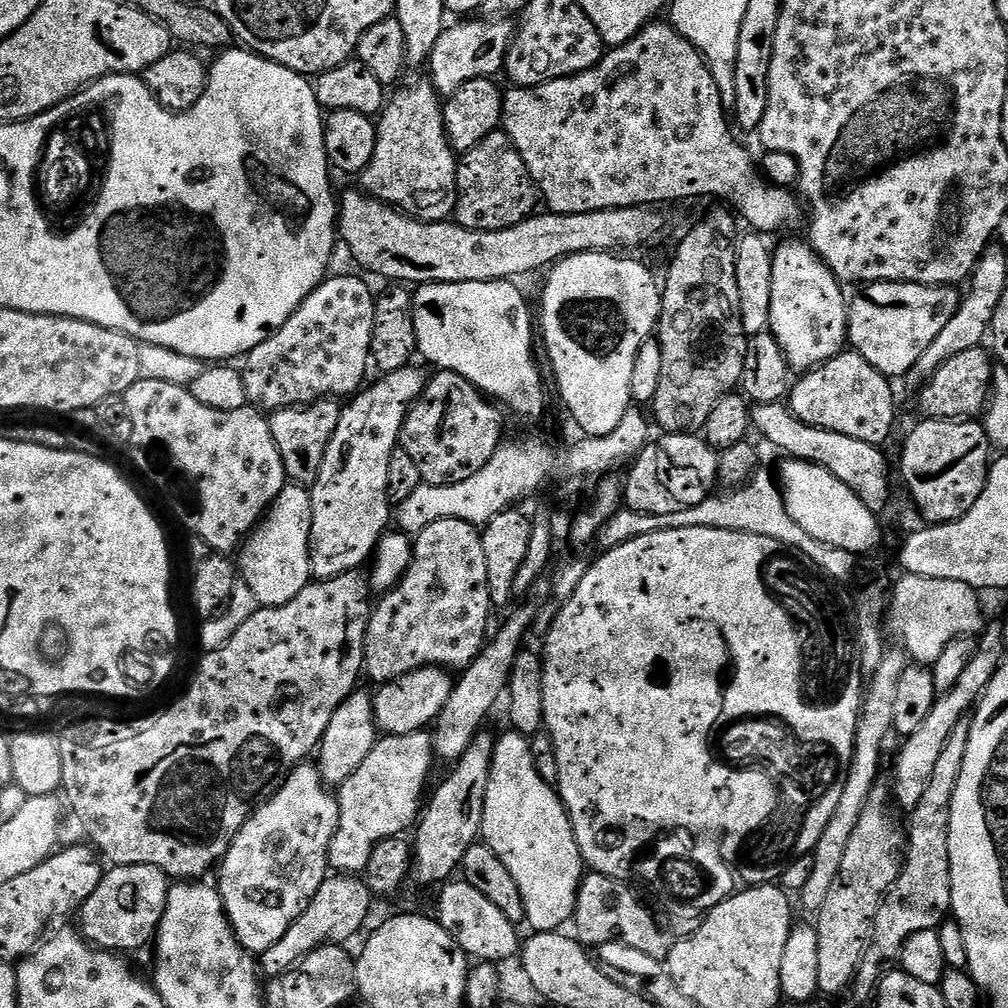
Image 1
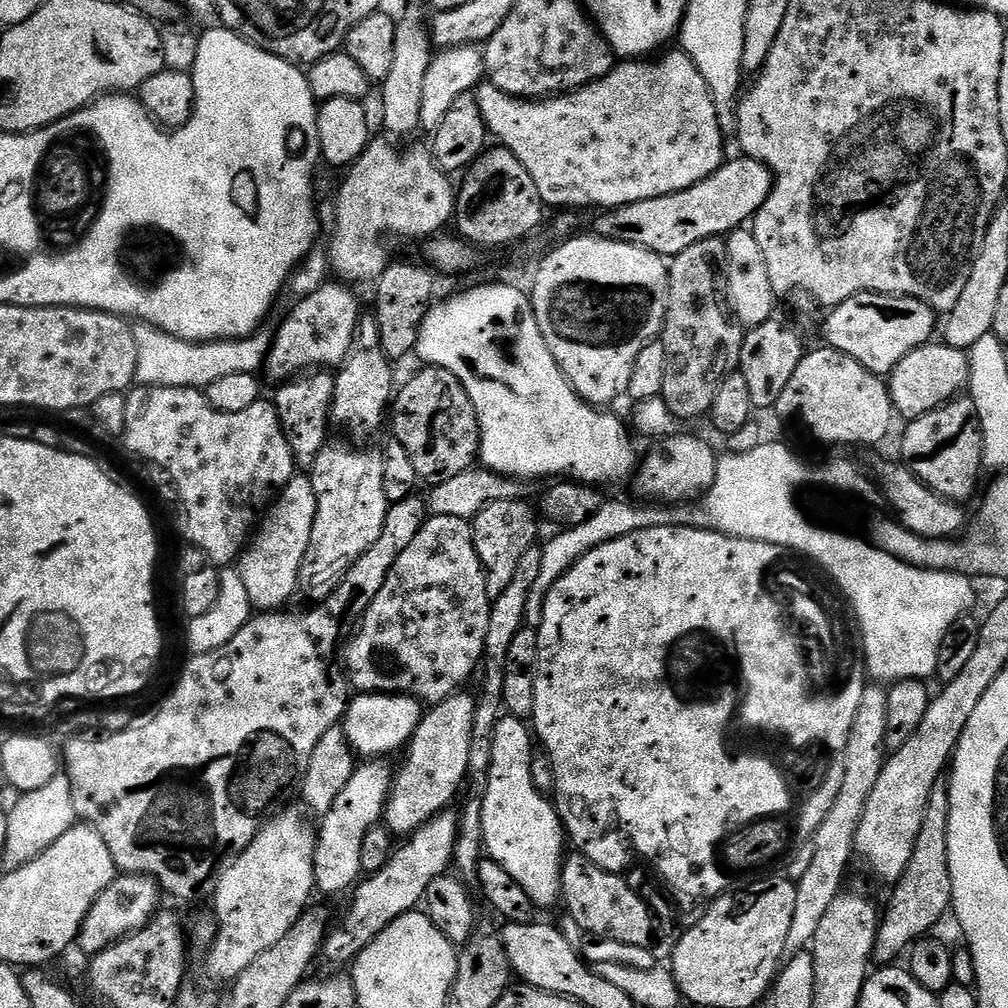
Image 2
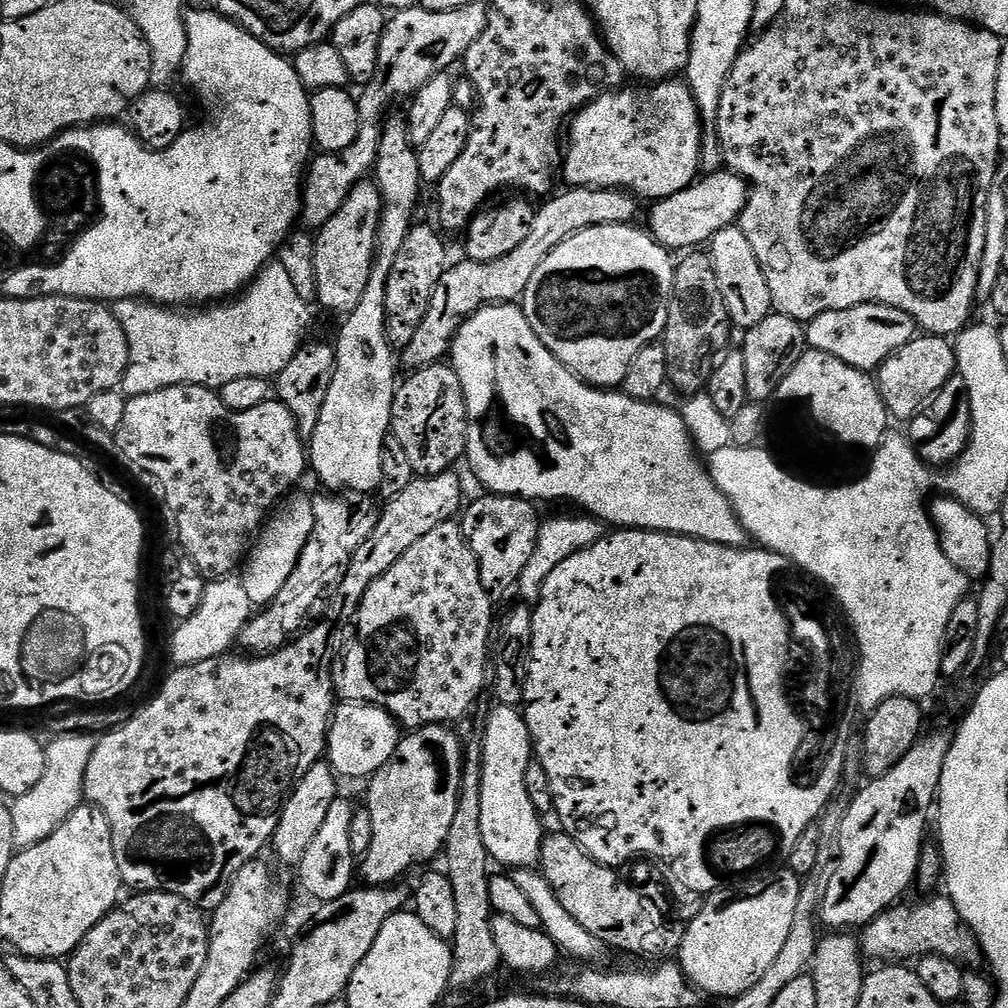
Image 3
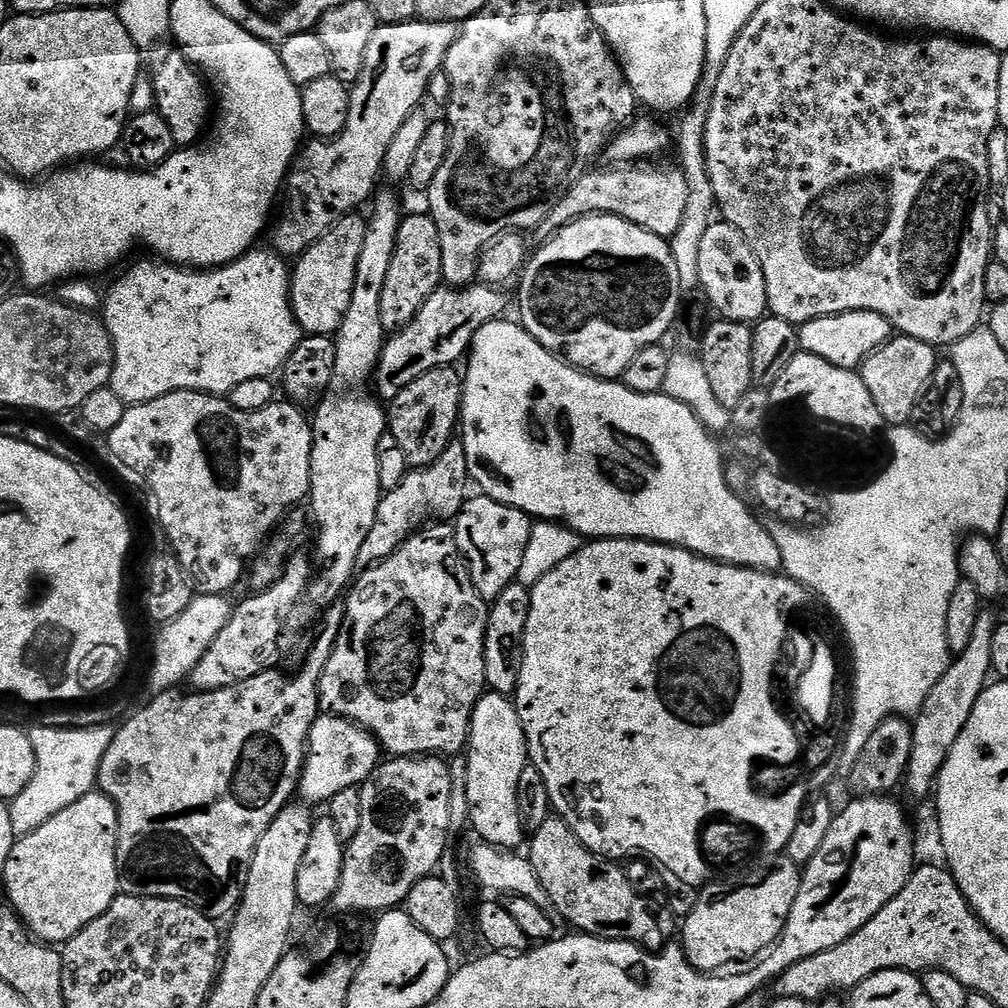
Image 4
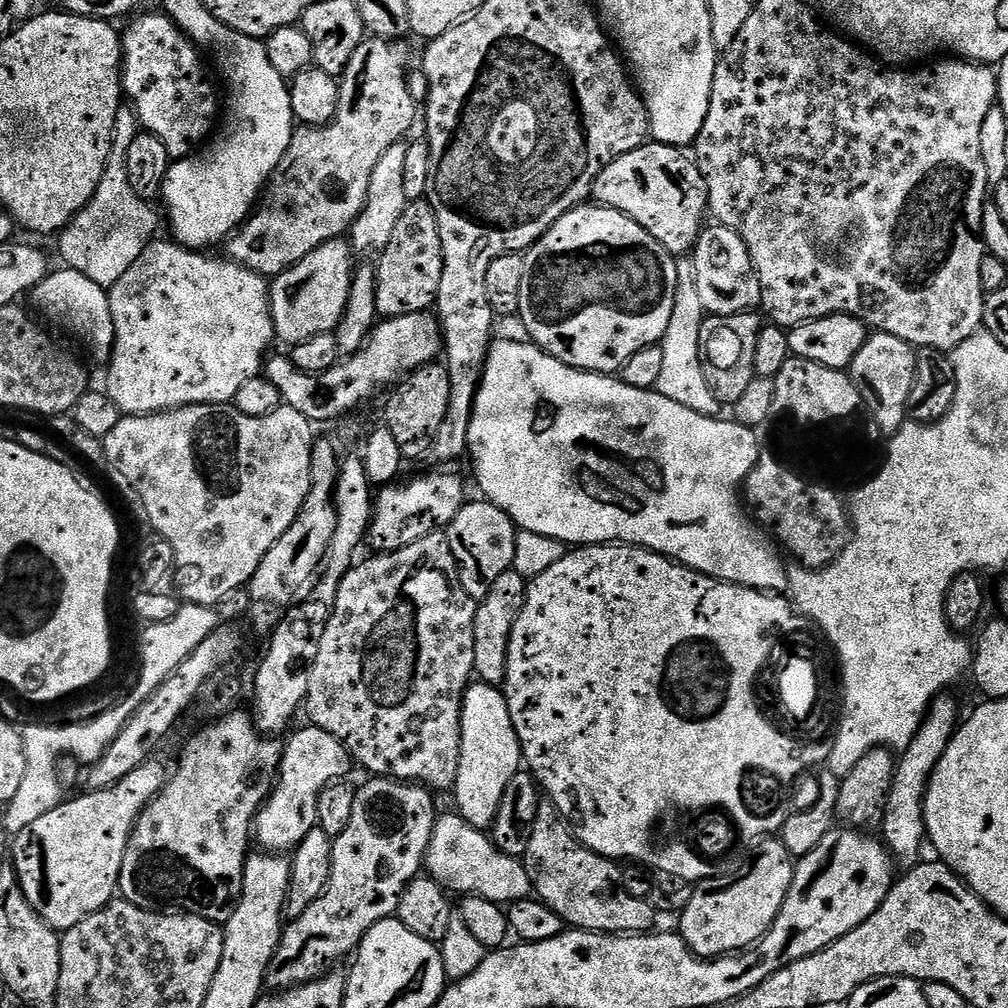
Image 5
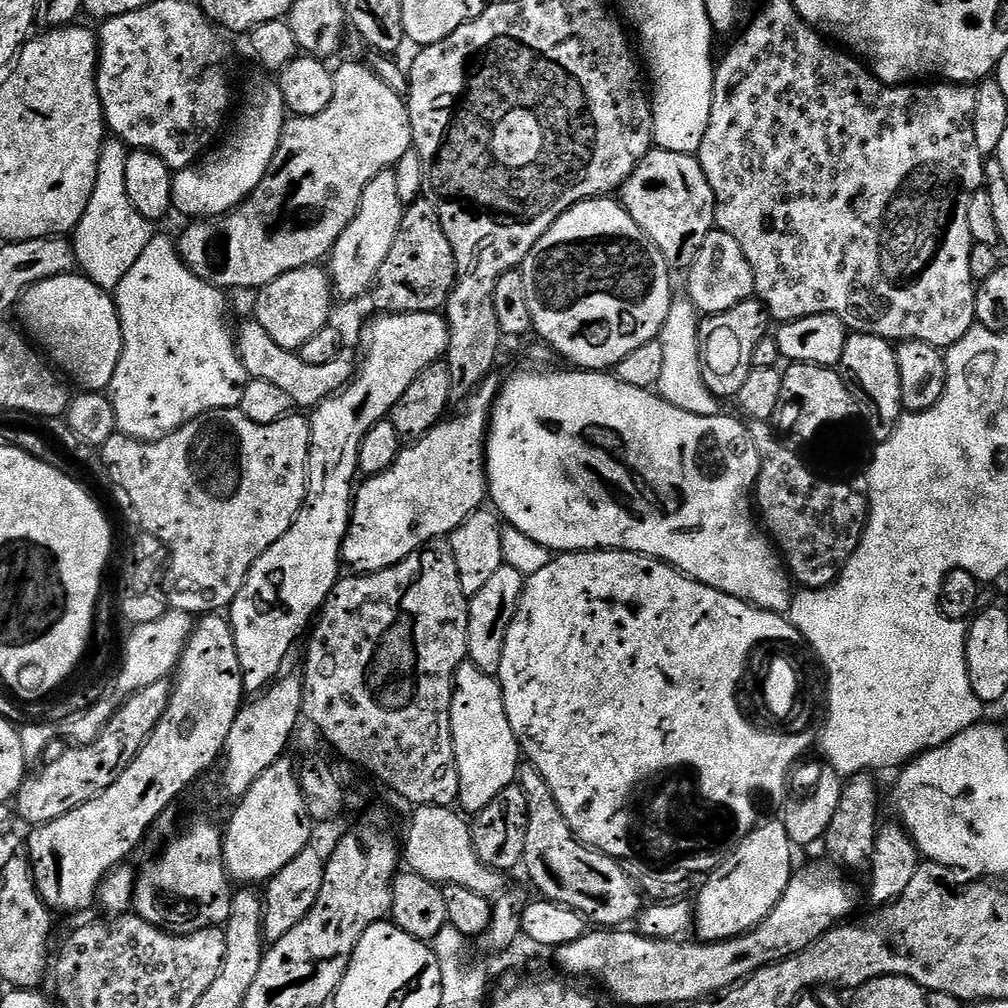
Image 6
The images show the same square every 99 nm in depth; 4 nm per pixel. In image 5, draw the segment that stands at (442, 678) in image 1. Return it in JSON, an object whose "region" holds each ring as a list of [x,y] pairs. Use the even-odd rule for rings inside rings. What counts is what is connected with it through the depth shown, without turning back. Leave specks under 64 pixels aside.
{"region":[[[305,726],[294,732],[287,737],[288,744],[286,740],[283,745],[284,759],[280,762],[280,775],[276,778],[276,787],[272,789],[272,794],[264,803],[264,807],[260,809],[254,825],[255,843],[257,845],[260,843],[264,847],[261,849],[272,854],[284,854],[289,850],[295,850],[304,841],[306,834],[310,834],[313,828],[317,827],[316,801],[320,799],[320,793],[329,784],[343,781],[347,777],[344,775],[354,768],[352,755],[346,750],[346,746],[342,746],[342,742],[338,742],[338,738],[334,738],[334,734],[326,734],[326,730],[311,726]]]}

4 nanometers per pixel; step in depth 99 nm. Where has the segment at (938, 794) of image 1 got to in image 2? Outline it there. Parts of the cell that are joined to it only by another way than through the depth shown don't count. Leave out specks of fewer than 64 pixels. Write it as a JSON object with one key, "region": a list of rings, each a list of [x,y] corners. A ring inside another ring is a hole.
{"region":[[[940,779],[938,783],[934,786],[934,790],[930,794],[930,802],[926,806],[926,814],[922,818],[922,830],[918,830],[918,842],[914,842],[914,854],[910,854],[910,862],[906,866],[906,870],[902,874],[902,878],[896,881],[894,887],[891,889],[892,897],[888,900],[888,909],[883,909],[882,915],[880,917],[880,928],[876,931],[876,951],[874,953],[874,960],[877,965],[880,966],[892,966],[897,963],[896,960],[905,955],[911,949],[912,945],[916,943],[917,940],[927,937],[928,932],[944,915],[949,915],[952,906],[952,879],[950,878],[950,850],[948,849],[948,827],[950,826],[950,798],[948,797],[948,781],[947,779]]]}

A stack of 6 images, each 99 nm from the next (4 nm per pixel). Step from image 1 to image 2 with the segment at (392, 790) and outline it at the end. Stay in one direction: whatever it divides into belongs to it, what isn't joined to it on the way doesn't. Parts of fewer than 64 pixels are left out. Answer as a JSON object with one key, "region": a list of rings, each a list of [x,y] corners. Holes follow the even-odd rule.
{"region":[[[361,763],[350,778],[350,782],[346,782],[342,794],[338,794],[334,806],[319,821],[314,874],[316,888],[328,896],[334,895],[335,892],[347,893],[361,879],[362,841],[372,828],[383,821],[384,807],[387,806],[388,795],[392,792],[394,772],[384,764],[387,763]]]}

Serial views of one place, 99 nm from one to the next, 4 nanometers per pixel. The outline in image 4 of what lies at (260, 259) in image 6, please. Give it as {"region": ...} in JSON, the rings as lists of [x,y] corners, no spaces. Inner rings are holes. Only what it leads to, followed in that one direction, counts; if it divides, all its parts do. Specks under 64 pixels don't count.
{"region":[[[419,18],[408,20],[404,24],[380,24],[374,30],[374,38],[370,38],[370,46],[366,46],[366,62],[362,62],[362,74],[350,91],[350,114],[348,124],[339,136],[331,138],[312,138],[301,147],[297,157],[288,170],[286,196],[288,192],[288,209],[280,221],[271,225],[271,247],[285,258],[298,258],[307,248],[314,246],[344,216],[351,216],[357,211],[359,204],[367,205],[377,191],[376,179],[381,179],[384,171],[386,150],[390,150],[390,142],[394,142],[394,134],[398,134],[402,122],[410,118],[412,113],[421,107],[420,99],[428,92],[428,83],[437,75],[441,75],[444,59],[450,46],[456,41],[458,28],[446,22],[430,22]]]}

